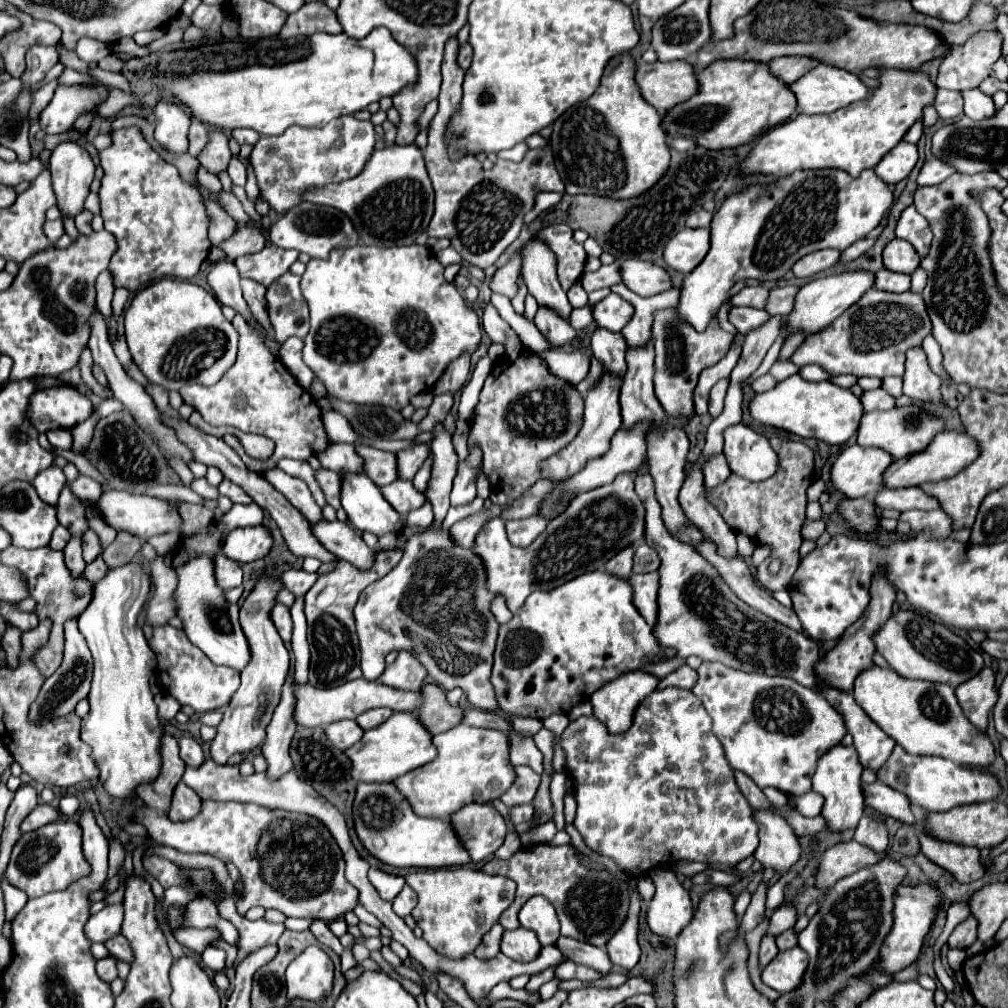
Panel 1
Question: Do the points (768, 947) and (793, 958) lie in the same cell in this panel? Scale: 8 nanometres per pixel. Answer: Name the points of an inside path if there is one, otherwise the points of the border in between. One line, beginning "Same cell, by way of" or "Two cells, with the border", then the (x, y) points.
Two cells, with the border (762, 969), (765, 968), (767, 964), (770, 964), (771, 960), (773, 960), (773, 958), (775, 958), (775, 956), (777, 956), (777, 954), (780, 951)

